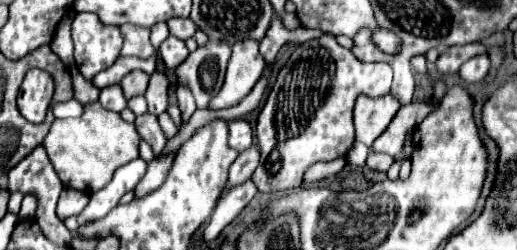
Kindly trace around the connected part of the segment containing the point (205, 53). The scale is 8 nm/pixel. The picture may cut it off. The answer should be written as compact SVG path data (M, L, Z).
M208 41L204 47L198 47L194 53L190 53L182 65L176 67L178 81L184 81L192 89L198 109L206 109L210 99L214 95L218 95L218 91L222 89L228 59L230 59L230 45L228 43L224 43L224 41Z

